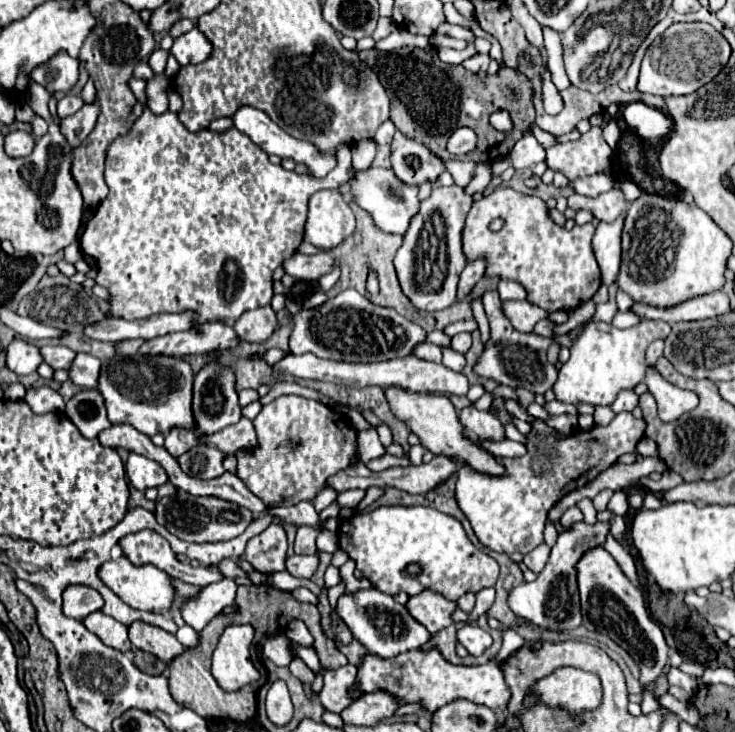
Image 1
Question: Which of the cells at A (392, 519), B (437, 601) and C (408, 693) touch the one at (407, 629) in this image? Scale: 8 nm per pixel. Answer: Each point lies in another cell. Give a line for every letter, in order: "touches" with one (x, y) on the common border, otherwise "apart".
A: touches (383, 591)
B: touches (417, 620)
C: touches (394, 656)

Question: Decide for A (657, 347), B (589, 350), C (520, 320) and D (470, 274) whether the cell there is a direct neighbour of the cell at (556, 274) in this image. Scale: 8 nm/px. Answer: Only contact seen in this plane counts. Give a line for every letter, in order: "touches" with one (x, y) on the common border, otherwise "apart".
A: apart
B: apart
C: touches (536, 305)
D: touches (484, 263)

